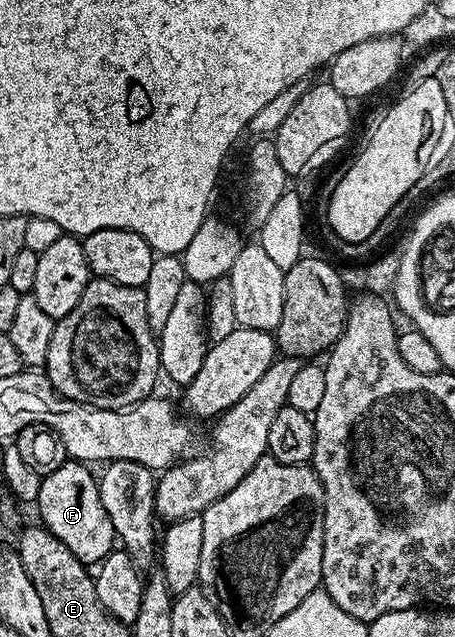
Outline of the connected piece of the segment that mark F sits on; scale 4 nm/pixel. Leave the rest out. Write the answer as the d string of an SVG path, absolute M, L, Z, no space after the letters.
M67 461L52 473L42 476L36 510L42 514L41 522L77 559L87 565L97 565L106 554L115 550L116 536L112 520L100 502L98 480L87 464Z

